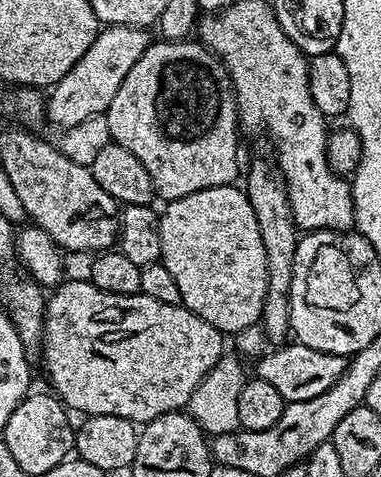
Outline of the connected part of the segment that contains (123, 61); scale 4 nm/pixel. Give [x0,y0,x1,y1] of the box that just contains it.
[50,26,150,131]

